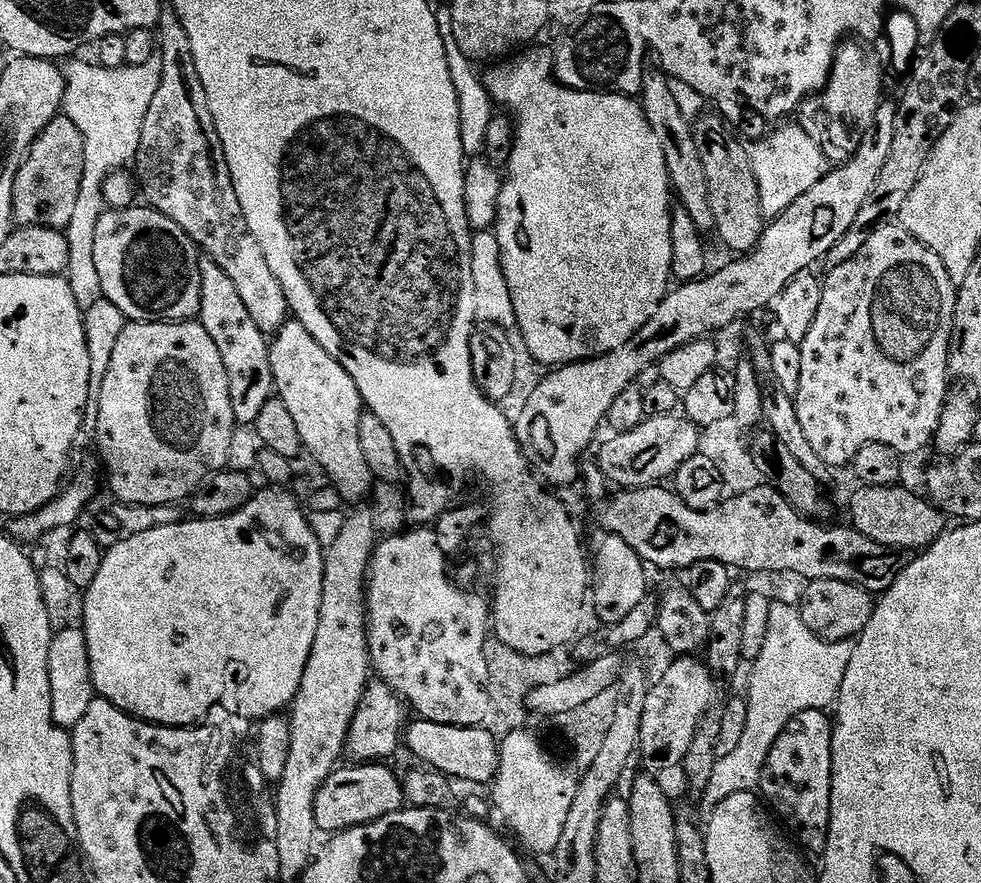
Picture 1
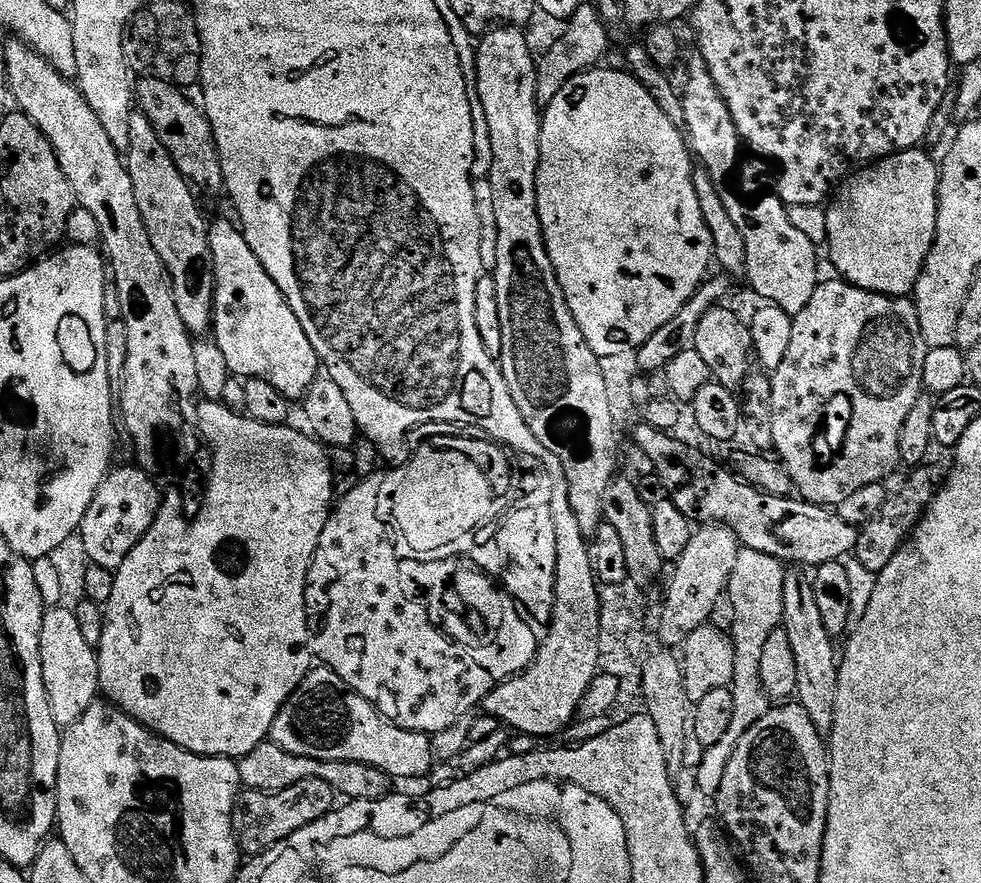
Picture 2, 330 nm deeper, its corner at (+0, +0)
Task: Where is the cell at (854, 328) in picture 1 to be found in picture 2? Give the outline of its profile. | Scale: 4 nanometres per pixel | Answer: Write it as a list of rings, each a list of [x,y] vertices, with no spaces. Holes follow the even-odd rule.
[[[835,278],[817,283],[814,290],[814,298],[810,298],[810,303],[806,310],[797,314],[792,325],[794,335],[790,337],[790,347],[786,350],[786,358],[782,358],[782,366],[778,366],[771,373],[772,378],[772,442],[771,447],[776,448],[775,455],[784,464],[785,470],[792,476],[792,483],[798,489],[799,495],[805,500],[810,500],[814,504],[825,506],[838,506],[854,490],[862,490],[862,486],[875,484],[881,479],[880,471],[893,459],[897,459],[900,450],[900,435],[902,426],[906,422],[906,414],[914,410],[914,402],[922,394],[924,379],[922,370],[926,366],[926,354],[928,353],[928,343],[922,338],[922,326],[918,320],[918,310],[915,303],[908,296],[884,296],[882,293],[871,292],[848,283],[843,278]]]

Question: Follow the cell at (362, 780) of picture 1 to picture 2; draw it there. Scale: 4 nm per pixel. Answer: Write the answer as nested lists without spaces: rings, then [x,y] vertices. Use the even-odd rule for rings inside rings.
[[[318,778],[294,782],[294,786],[286,786],[286,790],[277,792],[241,791],[232,815],[232,825],[241,853],[259,854],[267,848],[273,848],[278,842],[290,838],[290,834],[302,830],[302,826],[318,822],[318,818],[332,811],[337,800],[337,792]]]

